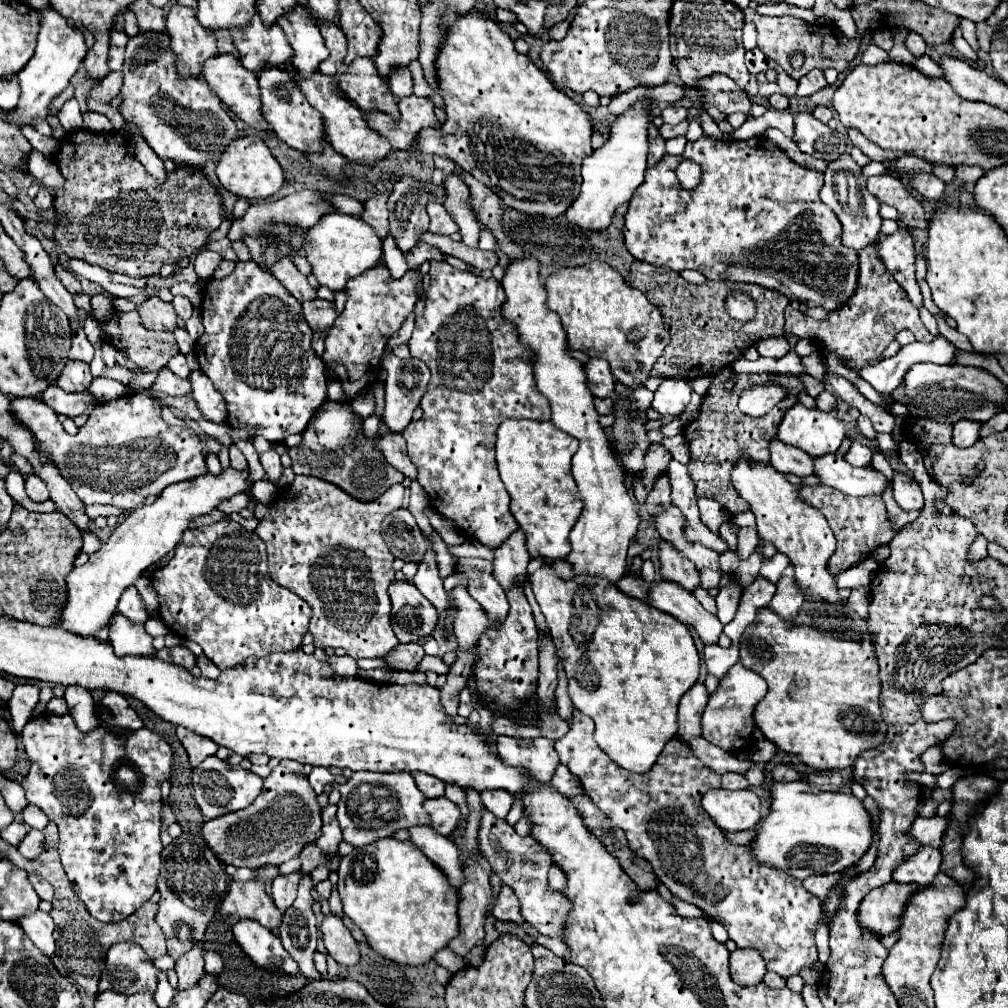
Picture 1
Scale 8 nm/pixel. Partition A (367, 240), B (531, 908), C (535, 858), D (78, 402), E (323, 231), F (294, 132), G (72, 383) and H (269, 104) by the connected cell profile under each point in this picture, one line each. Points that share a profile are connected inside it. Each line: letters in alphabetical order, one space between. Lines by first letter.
A E
B C
D
F H
G

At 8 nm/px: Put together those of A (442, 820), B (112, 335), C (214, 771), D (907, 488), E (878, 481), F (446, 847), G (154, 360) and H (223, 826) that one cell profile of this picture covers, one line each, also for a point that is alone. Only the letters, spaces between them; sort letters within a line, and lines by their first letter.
A
B G
C
D
E
F
H

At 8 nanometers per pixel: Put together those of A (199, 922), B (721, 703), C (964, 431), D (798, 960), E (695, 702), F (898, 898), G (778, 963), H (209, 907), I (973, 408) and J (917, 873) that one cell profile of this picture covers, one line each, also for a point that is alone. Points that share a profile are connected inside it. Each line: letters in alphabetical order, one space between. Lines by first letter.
A H
B
C
D G
E
F
I
J

